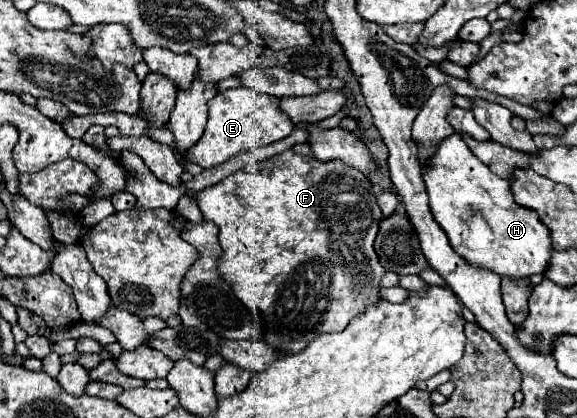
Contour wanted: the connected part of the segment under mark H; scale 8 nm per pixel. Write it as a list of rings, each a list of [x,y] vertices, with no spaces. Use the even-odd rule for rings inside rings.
[[[451,134],[439,142],[437,150],[423,162],[421,176],[427,186],[435,222],[445,230],[451,246],[465,260],[515,280],[543,274],[547,256],[553,250],[547,226],[539,222],[535,210],[515,206],[509,180],[495,176],[473,156],[459,134]]]

